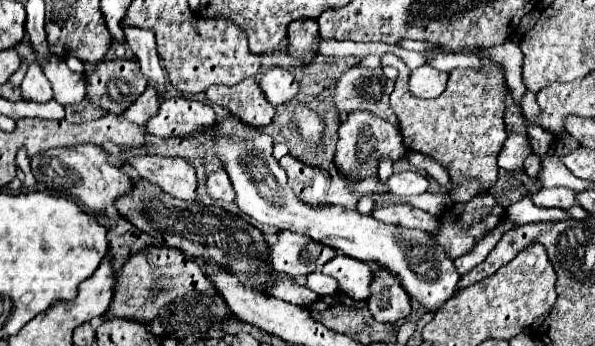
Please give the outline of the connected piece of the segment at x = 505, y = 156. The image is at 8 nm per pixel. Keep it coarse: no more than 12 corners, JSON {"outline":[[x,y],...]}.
{"outline":[[506,126],[506,142],[498,156],[504,170],[522,170],[532,154],[526,134]]}

